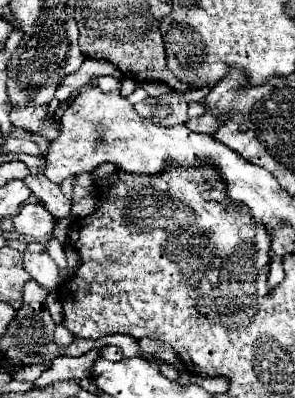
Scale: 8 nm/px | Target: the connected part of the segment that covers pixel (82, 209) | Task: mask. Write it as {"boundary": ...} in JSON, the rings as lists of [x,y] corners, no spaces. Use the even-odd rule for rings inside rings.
{"boundary":[[[84,197],[84,199],[76,201],[76,203],[72,203],[72,217],[74,217],[74,219],[86,217],[86,215],[94,213],[94,209],[96,209],[94,199],[92,199],[92,197]]]}

